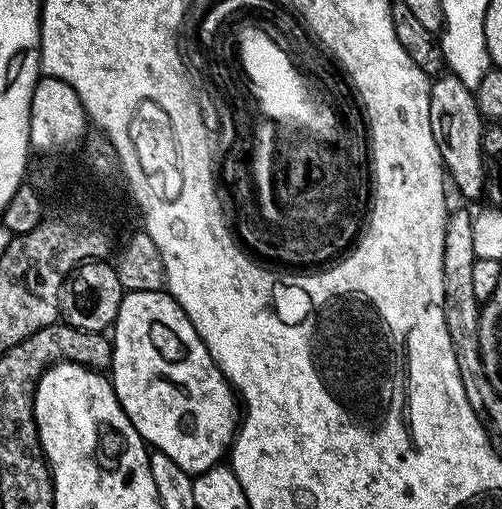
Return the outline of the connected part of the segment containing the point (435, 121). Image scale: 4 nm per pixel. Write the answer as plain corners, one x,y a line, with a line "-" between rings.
451,73
441,74
431,80
430,93
430,133
438,145
438,153
444,162
447,178
468,199
476,199
485,194
486,172
484,169
485,120
476,104
474,91

